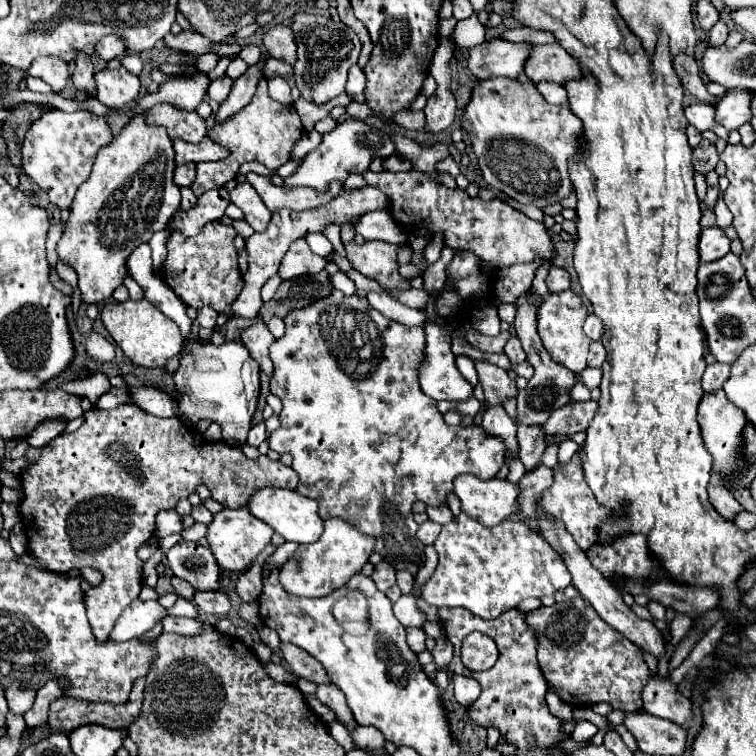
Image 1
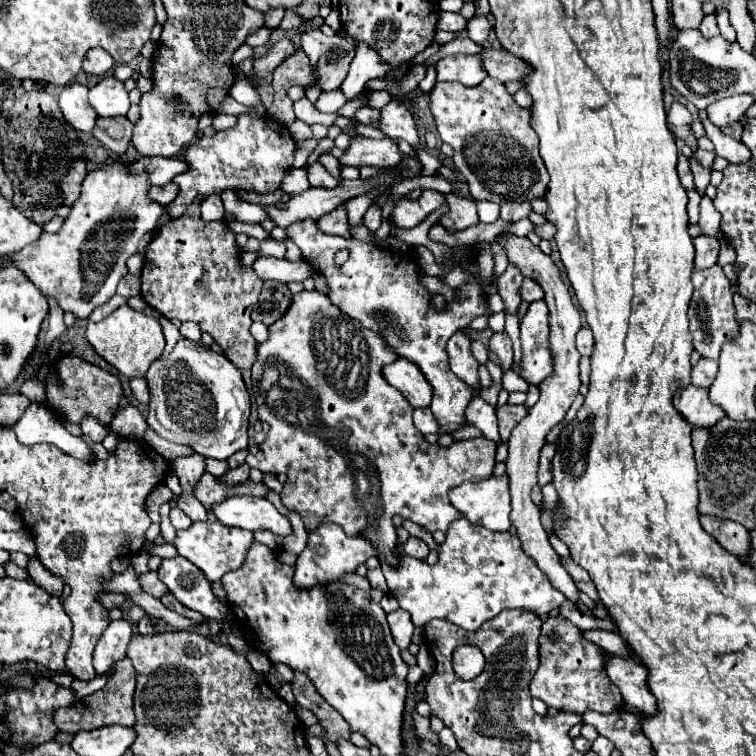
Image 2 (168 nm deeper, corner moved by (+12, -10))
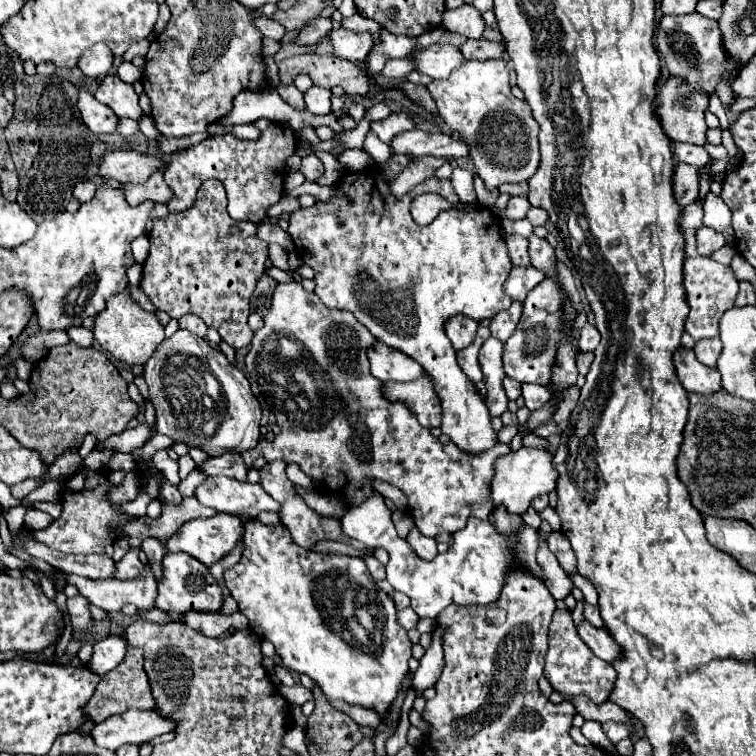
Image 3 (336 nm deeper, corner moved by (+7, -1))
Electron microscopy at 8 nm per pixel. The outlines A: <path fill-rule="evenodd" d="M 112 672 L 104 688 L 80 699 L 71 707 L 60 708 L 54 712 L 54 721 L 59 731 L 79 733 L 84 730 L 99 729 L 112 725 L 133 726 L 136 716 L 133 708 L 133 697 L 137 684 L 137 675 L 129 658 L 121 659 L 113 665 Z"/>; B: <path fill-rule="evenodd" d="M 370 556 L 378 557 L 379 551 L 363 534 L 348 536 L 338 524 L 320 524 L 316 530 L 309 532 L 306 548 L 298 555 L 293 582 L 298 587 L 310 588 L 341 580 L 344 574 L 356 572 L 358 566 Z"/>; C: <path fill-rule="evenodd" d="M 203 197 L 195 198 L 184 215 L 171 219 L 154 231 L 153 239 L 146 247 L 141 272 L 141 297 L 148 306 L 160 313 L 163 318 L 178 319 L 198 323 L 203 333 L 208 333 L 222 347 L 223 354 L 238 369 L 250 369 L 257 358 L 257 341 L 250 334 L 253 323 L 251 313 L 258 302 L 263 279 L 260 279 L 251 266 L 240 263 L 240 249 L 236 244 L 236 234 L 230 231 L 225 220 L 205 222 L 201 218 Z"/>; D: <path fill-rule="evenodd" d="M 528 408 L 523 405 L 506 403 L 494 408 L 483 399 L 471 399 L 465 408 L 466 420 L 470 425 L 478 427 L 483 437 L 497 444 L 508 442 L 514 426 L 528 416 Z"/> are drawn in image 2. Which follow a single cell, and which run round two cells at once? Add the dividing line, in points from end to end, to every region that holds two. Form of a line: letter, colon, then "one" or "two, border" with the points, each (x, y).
A: one
B: one
C: one
D: two, border (497, 408), (495, 411), (497, 430), (501, 441)

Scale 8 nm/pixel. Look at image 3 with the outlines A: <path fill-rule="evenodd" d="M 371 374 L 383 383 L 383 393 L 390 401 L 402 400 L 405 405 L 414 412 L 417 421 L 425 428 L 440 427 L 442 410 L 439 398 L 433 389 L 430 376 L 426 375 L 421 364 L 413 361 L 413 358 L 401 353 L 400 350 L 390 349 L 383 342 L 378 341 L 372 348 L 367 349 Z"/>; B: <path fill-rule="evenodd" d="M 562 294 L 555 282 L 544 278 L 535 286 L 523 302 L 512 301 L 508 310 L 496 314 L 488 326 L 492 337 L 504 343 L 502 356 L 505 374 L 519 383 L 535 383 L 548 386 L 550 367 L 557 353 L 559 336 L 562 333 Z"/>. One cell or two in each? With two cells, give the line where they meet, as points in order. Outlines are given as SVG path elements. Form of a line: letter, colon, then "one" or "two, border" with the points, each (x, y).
A: two, border (425, 375), (410, 381), (386, 381), (384, 383)
B: two, border (523, 302), (517, 325), (504, 343)

